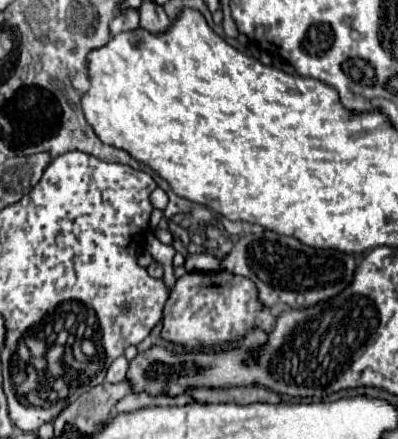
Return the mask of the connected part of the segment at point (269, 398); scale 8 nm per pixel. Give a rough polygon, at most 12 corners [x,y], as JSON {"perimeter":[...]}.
{"perimeter":[[260,386],[188,388],[198,402],[282,402]]}

